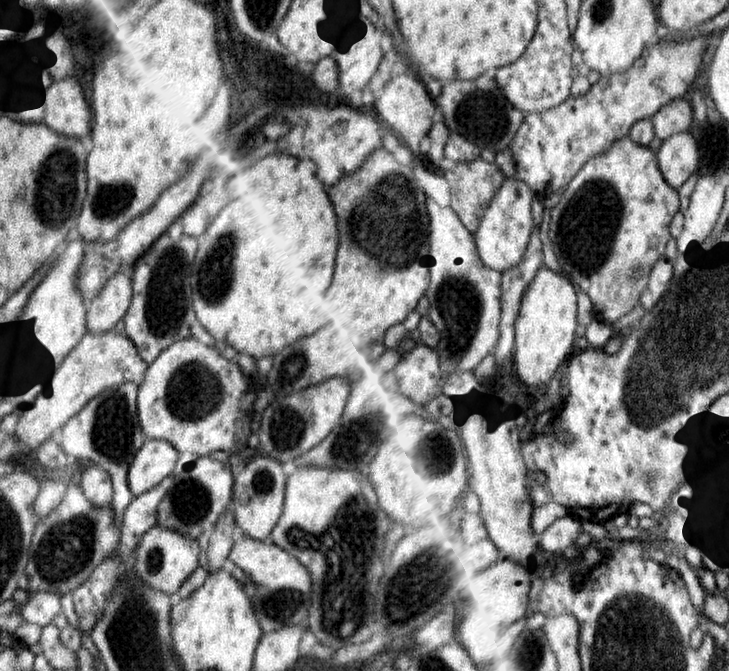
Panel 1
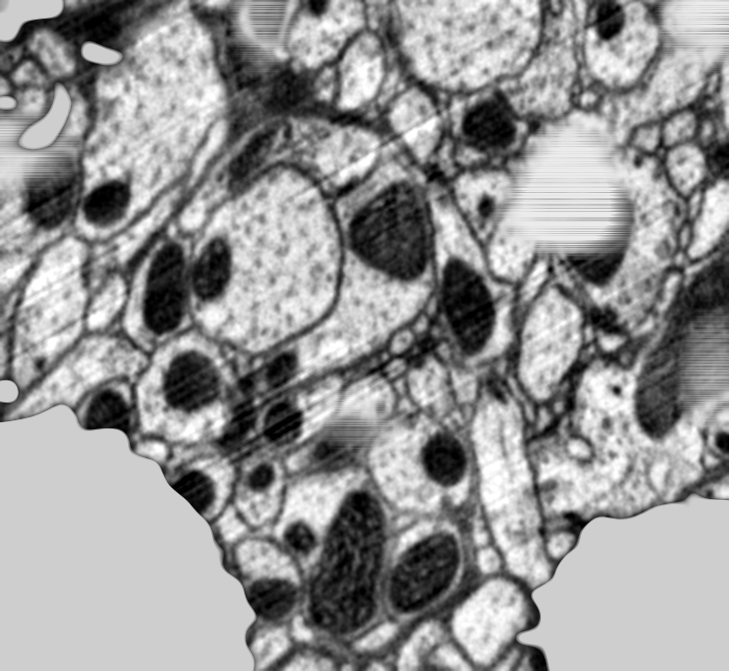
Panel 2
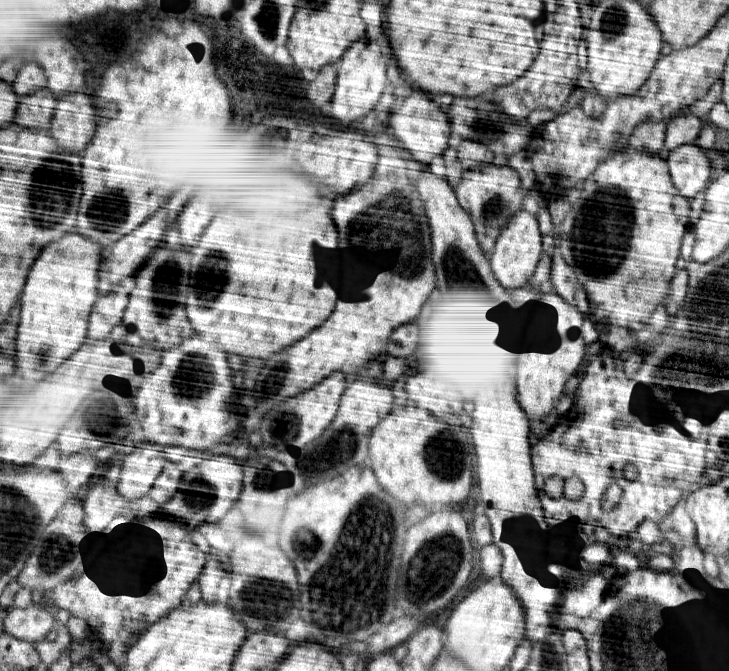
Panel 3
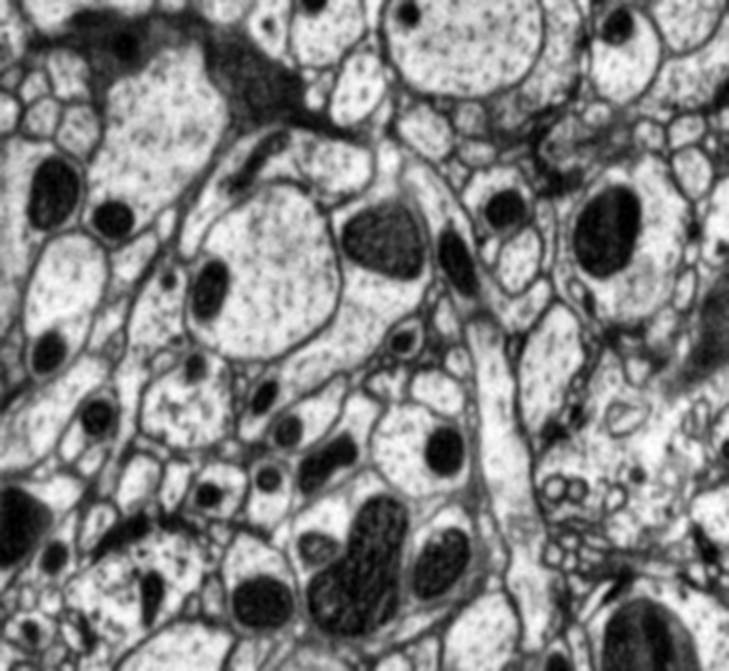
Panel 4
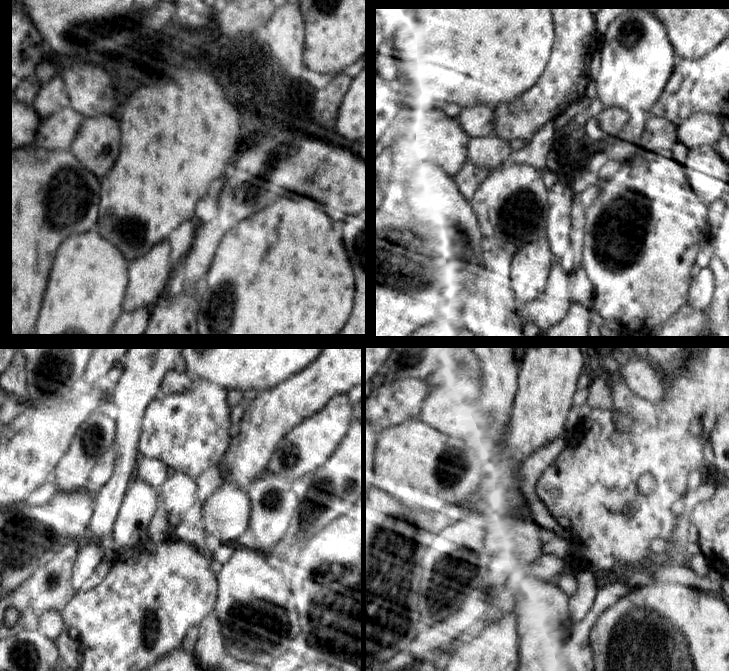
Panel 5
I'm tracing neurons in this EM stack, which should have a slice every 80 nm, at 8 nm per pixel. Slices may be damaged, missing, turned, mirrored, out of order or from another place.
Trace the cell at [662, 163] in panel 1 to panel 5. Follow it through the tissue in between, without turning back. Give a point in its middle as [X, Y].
[709, 173]

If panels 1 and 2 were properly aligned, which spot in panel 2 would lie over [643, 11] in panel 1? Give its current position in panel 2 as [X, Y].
[647, 19]

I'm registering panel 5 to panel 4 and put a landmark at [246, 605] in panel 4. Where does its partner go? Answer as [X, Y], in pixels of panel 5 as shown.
[244, 625]

